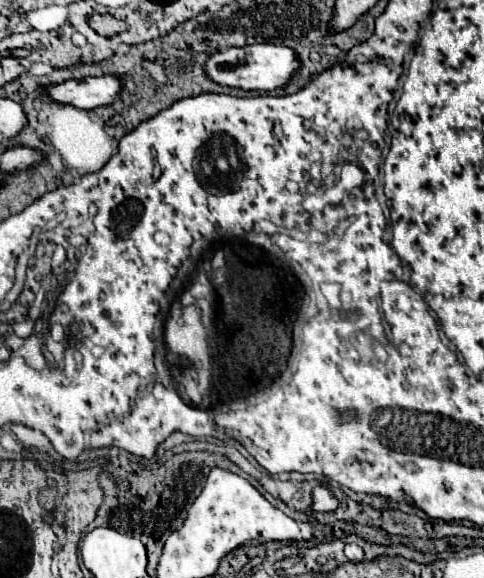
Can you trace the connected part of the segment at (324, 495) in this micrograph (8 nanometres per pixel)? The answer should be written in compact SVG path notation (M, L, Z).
M318 484L312 490L312 498L314 498L314 504L312 504L314 514L334 514L338 508L338 498L334 496L334 492L328 486Z

